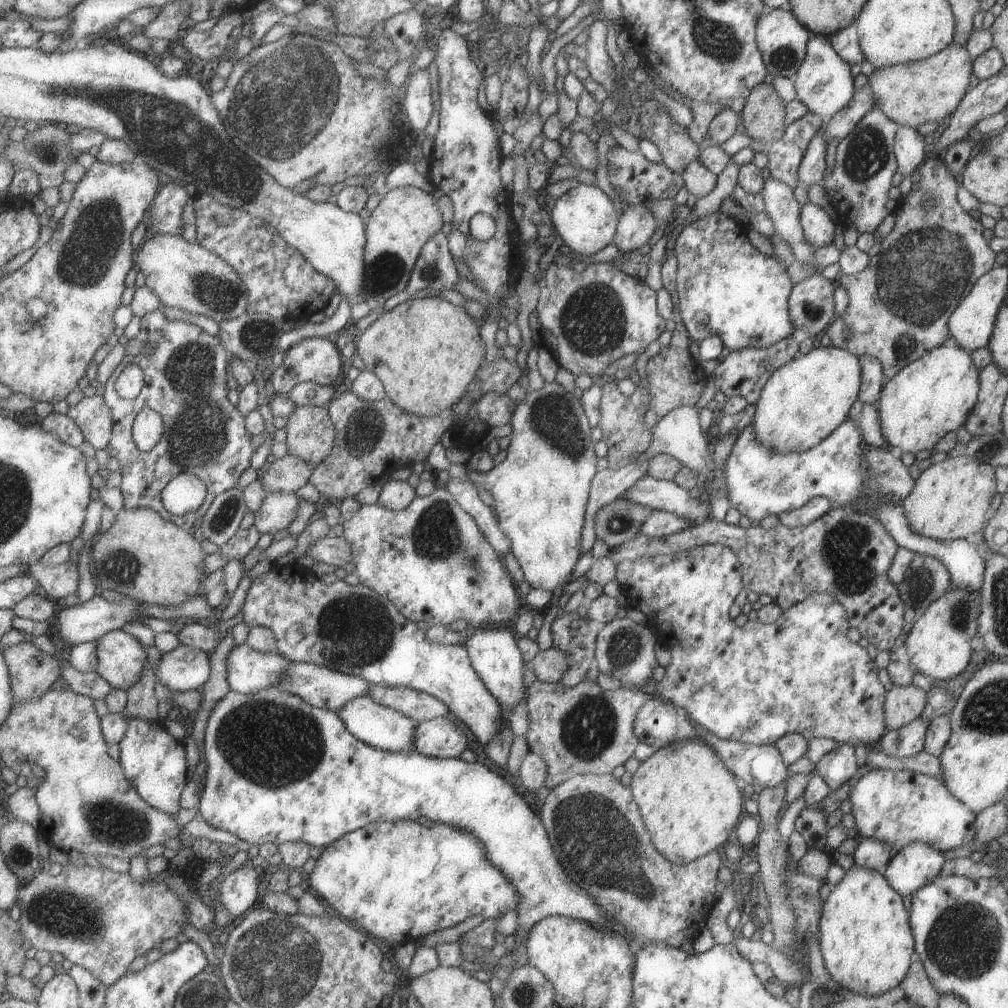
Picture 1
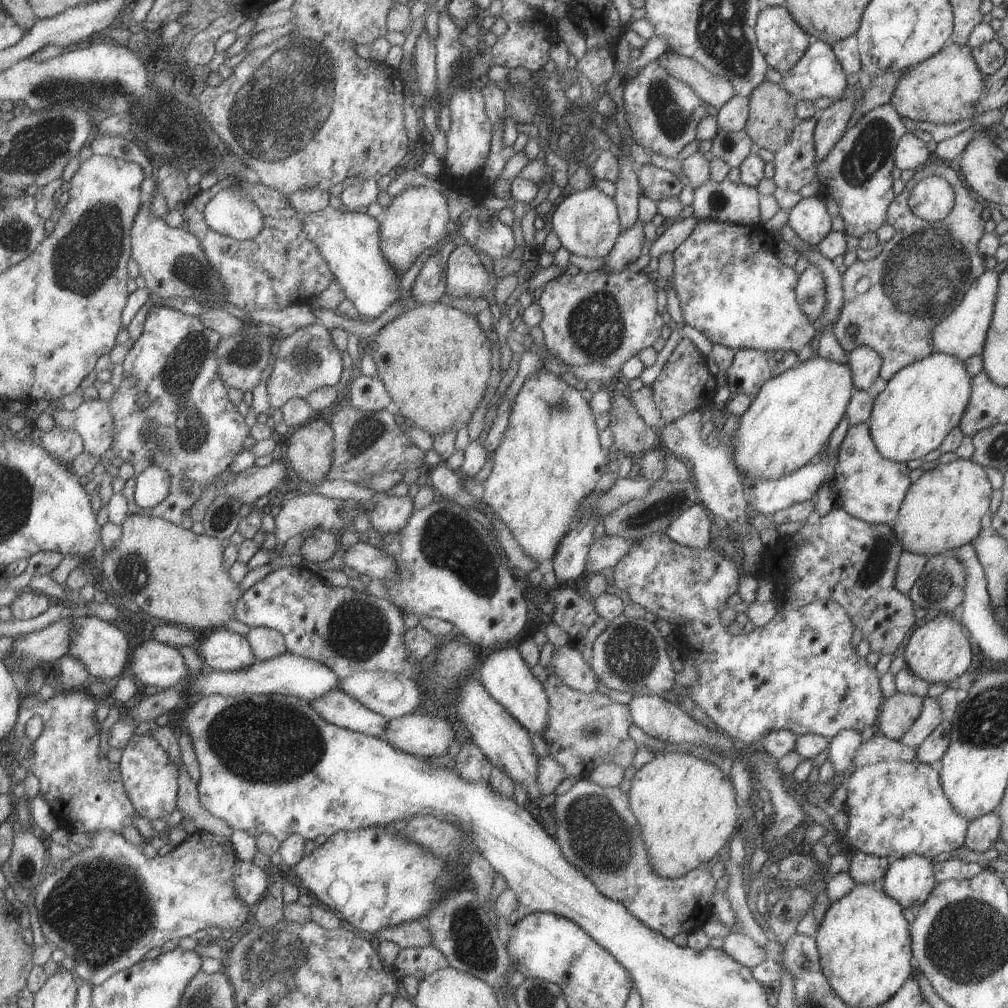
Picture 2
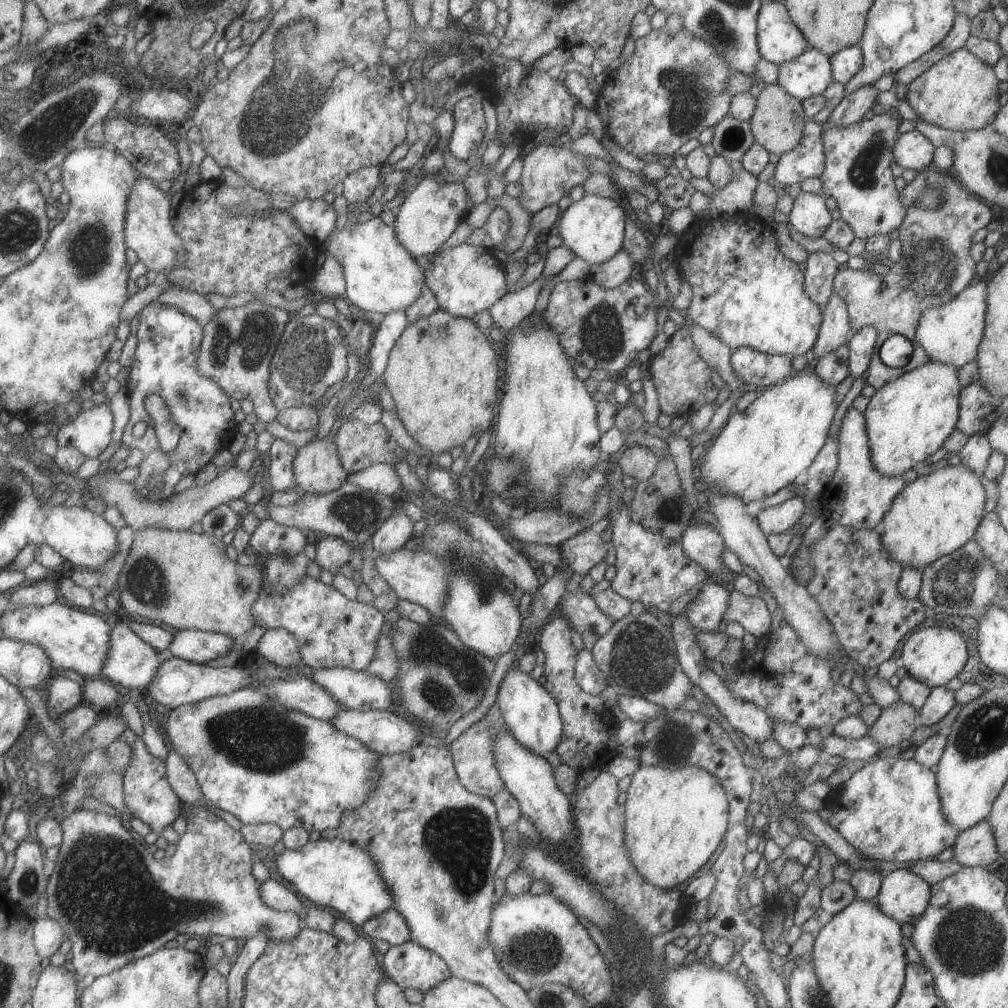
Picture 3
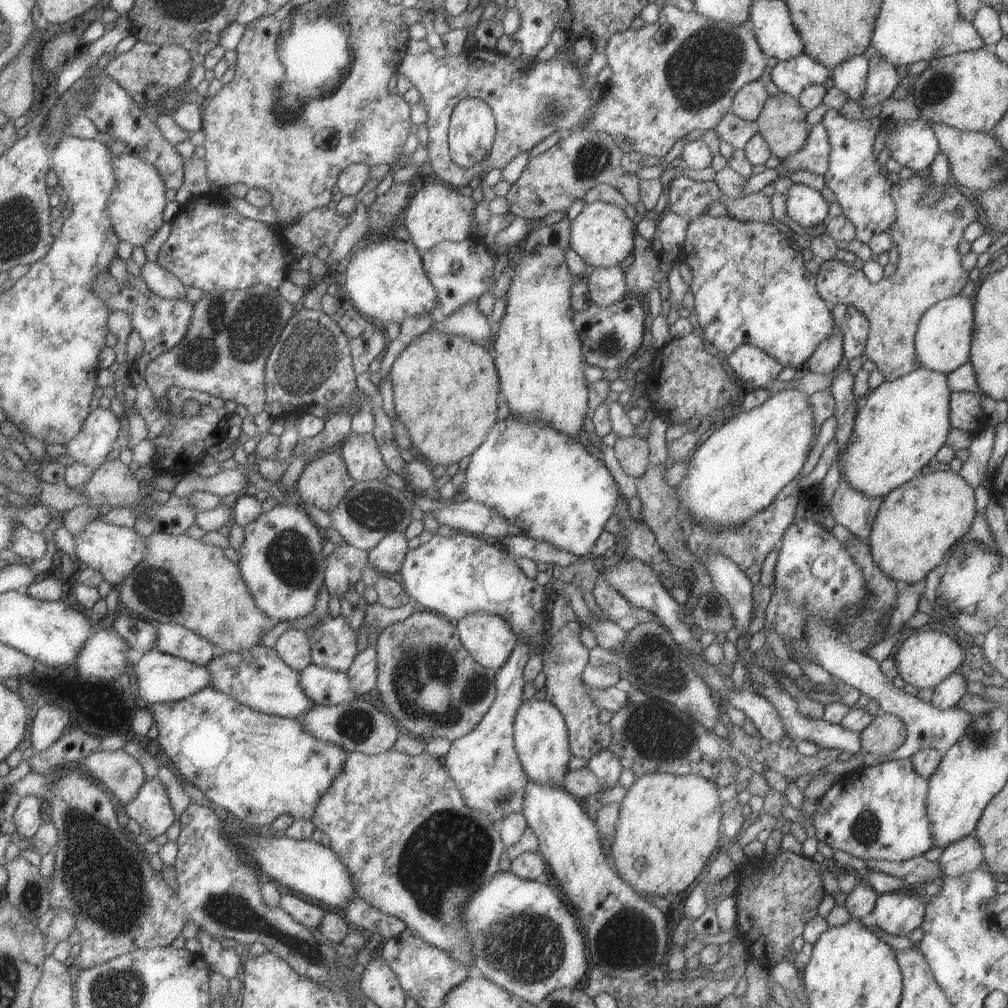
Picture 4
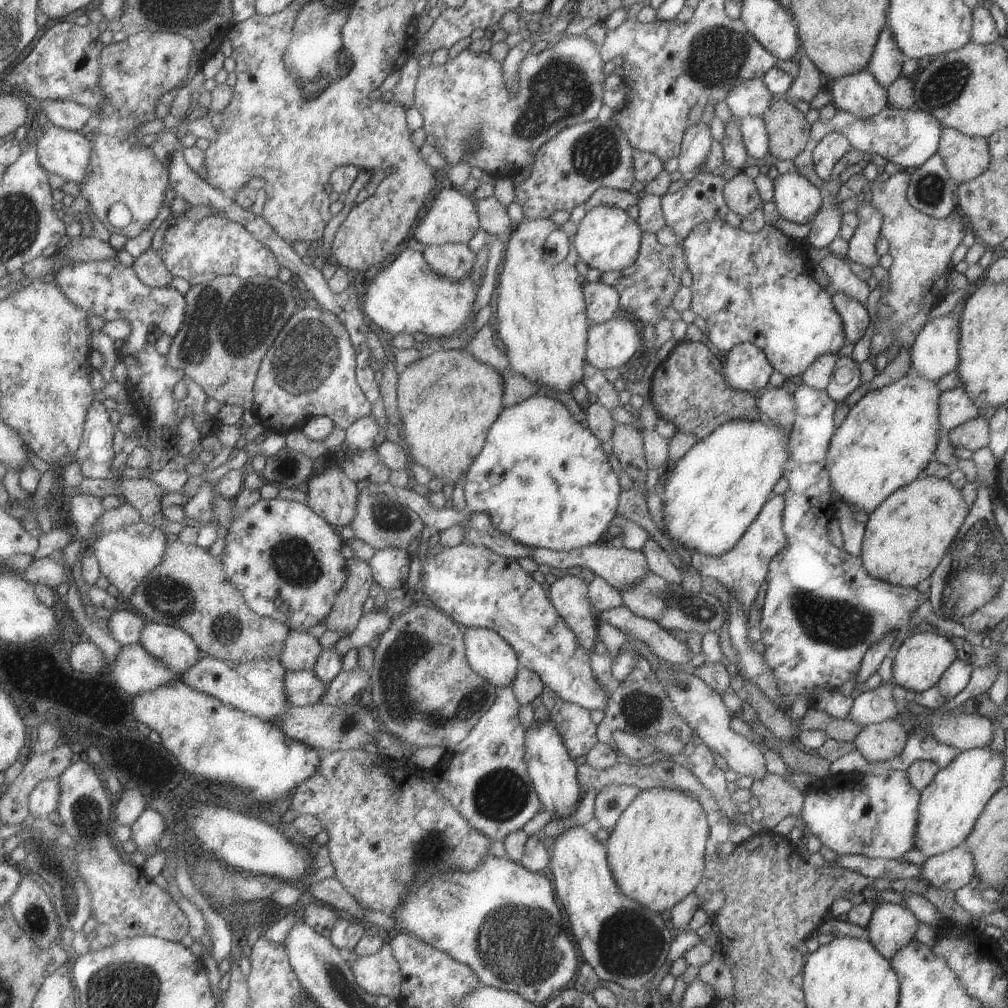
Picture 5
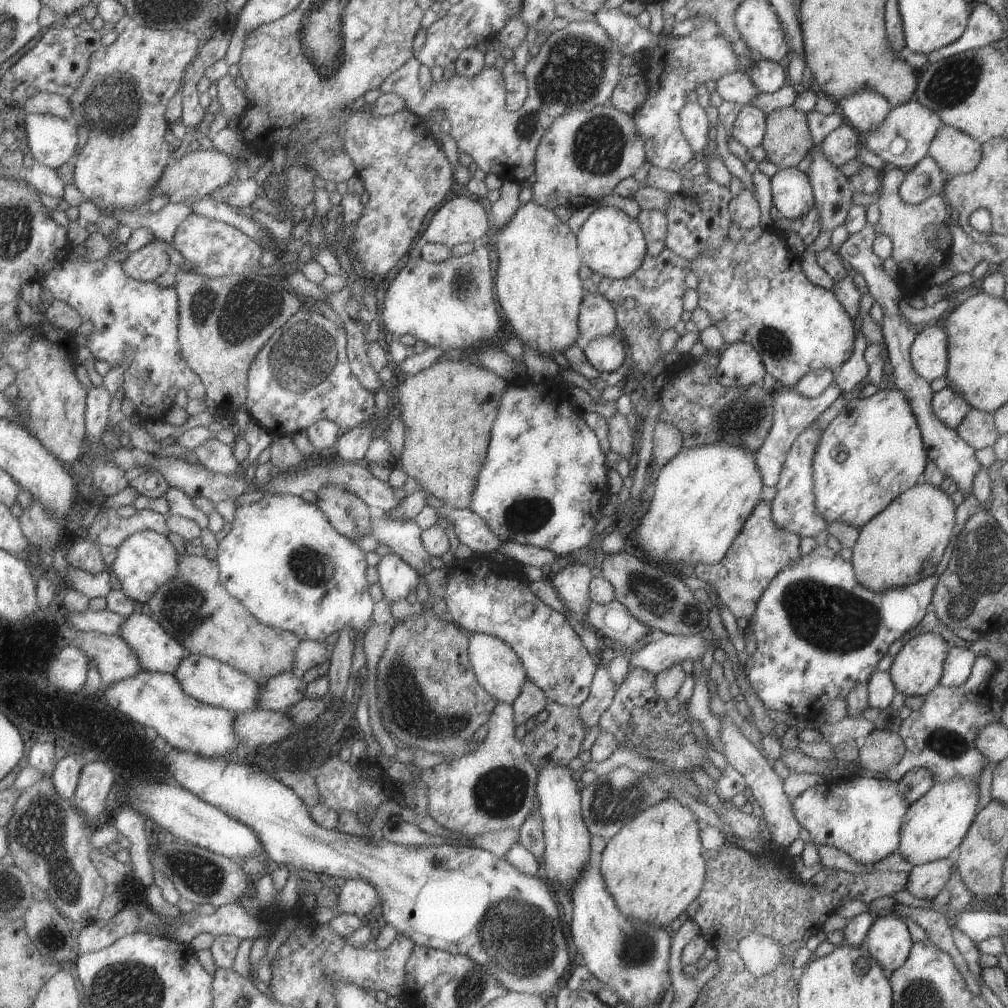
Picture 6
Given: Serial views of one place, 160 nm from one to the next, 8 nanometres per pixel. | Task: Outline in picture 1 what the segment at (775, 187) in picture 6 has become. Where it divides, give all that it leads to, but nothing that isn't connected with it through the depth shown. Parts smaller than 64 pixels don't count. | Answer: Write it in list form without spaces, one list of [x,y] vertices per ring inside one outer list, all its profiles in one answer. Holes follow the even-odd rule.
[[[810,203],[800,205],[799,220],[807,244],[814,249],[826,247],[833,240],[835,222],[819,205]]]

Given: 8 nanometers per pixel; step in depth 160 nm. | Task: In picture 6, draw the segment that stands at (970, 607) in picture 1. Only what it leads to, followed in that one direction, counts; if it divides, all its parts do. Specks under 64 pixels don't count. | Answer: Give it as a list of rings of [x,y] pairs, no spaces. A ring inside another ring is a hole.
[[[923,633],[903,643],[894,654],[895,658],[892,659],[892,666],[888,670],[896,692],[904,697],[924,695],[939,685],[942,664],[948,648],[949,644],[935,633]]]

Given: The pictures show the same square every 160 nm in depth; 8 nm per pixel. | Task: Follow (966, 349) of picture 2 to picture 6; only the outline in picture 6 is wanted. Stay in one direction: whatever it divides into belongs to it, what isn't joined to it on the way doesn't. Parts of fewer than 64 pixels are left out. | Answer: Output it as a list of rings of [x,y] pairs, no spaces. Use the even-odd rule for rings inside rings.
[[[923,327],[910,346],[913,370],[930,383],[943,377],[947,368],[947,335],[944,328]]]

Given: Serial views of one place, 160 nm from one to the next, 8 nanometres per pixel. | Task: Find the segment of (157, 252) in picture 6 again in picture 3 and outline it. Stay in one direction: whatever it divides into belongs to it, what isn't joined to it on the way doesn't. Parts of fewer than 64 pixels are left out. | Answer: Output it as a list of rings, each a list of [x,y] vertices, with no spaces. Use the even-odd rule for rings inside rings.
[[[169,287],[165,289],[161,292],[157,301],[188,312],[200,321],[202,327],[206,325],[218,311],[211,306],[211,302],[209,302],[204,295],[195,291],[180,289],[179,287]]]

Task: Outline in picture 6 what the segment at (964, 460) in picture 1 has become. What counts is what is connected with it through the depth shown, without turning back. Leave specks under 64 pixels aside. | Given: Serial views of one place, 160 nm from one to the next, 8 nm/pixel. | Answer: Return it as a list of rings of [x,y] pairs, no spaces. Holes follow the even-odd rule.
[[[913,485],[896,496],[881,512],[859,528],[852,546],[855,580],[874,593],[915,584],[935,573],[955,524],[953,502],[939,487]]]

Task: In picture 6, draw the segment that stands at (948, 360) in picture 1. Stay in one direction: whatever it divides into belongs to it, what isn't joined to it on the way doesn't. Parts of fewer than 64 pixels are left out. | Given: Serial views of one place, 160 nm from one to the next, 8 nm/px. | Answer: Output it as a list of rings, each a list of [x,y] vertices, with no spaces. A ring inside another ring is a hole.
[[[897,388],[876,391],[867,398],[851,399],[822,430],[812,454],[812,481],[815,510],[829,523],[845,523],[855,528],[867,524],[896,496],[911,488],[926,465],[925,447],[908,400]]]

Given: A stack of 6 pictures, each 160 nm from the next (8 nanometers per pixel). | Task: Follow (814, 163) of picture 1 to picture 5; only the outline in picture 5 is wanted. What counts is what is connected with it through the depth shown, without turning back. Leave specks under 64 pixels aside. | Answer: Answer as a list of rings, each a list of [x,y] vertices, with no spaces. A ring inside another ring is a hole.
[[[884,26],[878,34],[867,70],[885,90],[889,90],[890,84],[900,75],[902,62],[906,60],[908,58],[894,43],[889,27]]]

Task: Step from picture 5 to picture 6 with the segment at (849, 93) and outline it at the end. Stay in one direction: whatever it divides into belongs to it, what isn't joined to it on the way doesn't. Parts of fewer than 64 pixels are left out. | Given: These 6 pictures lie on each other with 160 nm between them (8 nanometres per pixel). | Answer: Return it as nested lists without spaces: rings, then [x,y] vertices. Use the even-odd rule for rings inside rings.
[[[870,90],[857,91],[835,104],[841,107],[843,120],[861,135],[876,129],[893,108],[888,100]]]

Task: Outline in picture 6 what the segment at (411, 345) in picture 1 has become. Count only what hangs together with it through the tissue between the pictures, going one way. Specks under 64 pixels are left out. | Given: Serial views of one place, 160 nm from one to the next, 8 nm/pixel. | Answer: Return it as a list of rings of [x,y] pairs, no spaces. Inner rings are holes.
[[[463,359],[434,362],[414,375],[406,375],[405,380],[399,382],[398,410],[404,421],[405,434],[404,450],[397,464],[409,478],[418,482],[419,489],[427,490],[428,494],[453,508],[469,508],[476,478],[485,460],[498,398],[506,383],[504,378],[490,370]]]

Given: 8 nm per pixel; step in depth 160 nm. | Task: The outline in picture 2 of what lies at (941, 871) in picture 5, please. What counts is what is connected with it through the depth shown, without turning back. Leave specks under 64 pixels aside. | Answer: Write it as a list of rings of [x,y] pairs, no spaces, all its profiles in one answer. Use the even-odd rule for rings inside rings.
[[[995,810],[969,821],[962,846],[975,852],[993,848],[997,838],[1000,838],[1000,826],[1001,821]]]

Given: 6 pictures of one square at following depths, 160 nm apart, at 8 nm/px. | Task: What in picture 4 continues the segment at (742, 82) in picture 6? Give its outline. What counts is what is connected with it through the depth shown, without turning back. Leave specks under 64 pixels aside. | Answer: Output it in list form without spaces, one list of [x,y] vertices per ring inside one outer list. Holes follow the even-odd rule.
[[[757,79],[744,84],[732,98],[730,111],[746,121],[755,121],[767,100],[763,83]]]

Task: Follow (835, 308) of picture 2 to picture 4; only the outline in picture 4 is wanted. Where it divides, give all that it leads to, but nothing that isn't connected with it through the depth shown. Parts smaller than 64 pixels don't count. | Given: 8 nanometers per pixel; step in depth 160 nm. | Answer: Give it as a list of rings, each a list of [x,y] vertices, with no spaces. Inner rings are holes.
[[[835,325],[829,338],[817,345],[813,354],[806,360],[804,369],[821,374],[834,374],[835,366],[842,357],[842,334]]]

